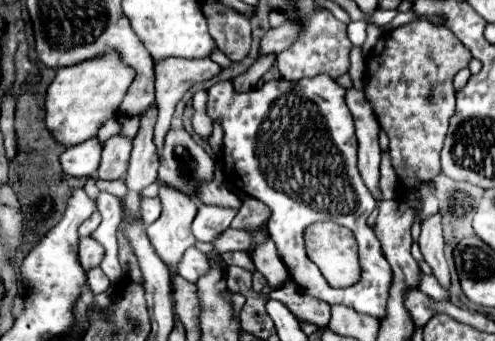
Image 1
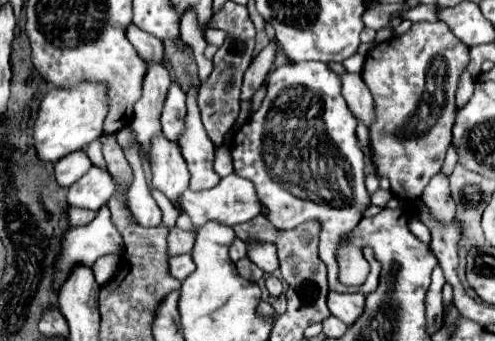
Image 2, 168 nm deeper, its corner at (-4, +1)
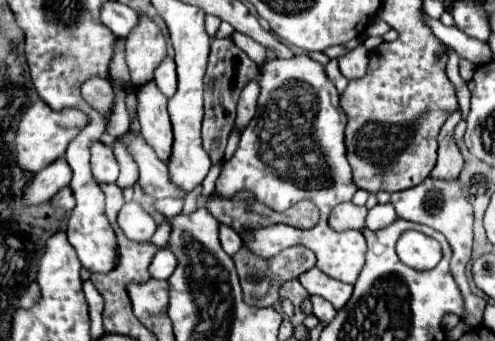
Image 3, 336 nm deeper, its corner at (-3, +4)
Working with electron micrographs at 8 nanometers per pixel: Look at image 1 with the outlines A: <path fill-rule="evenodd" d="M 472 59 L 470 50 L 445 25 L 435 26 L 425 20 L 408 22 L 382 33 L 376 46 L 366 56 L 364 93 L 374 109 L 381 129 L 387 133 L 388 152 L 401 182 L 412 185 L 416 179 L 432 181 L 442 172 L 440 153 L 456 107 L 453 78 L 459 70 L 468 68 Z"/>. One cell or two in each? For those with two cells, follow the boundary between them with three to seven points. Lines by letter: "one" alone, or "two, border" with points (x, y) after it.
A: one

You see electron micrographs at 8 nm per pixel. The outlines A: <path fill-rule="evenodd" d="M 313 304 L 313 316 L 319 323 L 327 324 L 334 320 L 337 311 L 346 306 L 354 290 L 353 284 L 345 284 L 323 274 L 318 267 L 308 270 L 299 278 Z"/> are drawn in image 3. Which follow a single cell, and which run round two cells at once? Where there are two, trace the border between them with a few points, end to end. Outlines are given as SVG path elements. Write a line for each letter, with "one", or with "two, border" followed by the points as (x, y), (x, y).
A: two, border (310, 296), (314, 294), (323, 297), (336, 311)

